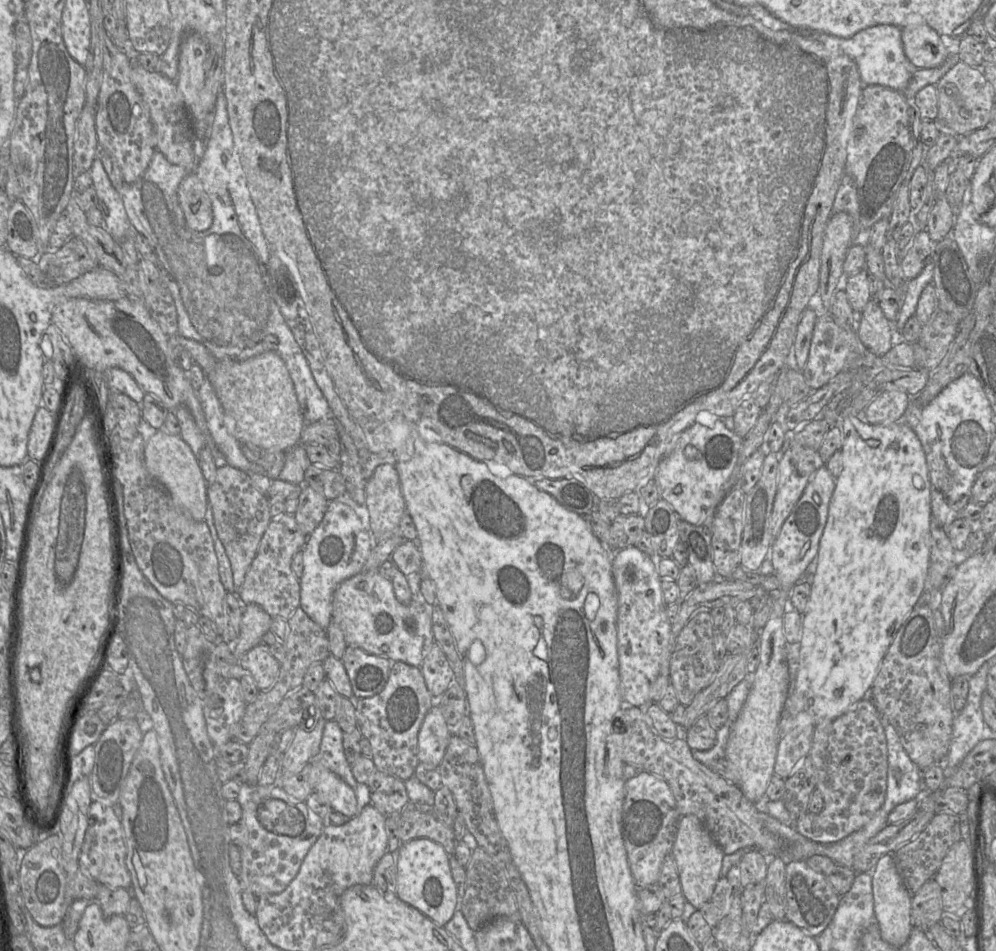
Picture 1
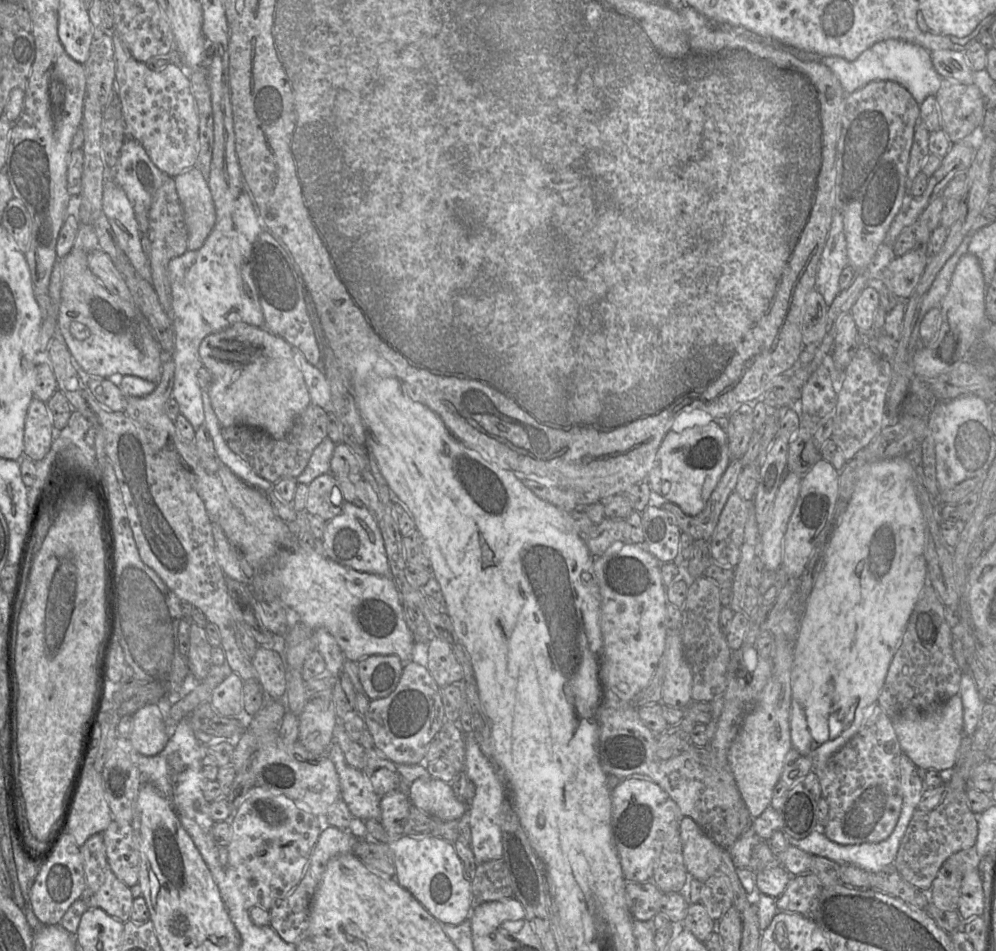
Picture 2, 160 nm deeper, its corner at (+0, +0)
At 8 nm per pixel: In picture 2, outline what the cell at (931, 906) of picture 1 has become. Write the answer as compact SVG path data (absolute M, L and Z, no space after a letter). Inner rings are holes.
M970 847L951 855L939 869L928 892L928 902L941 910L957 910L960 888L966 872L978 869L980 858Z

